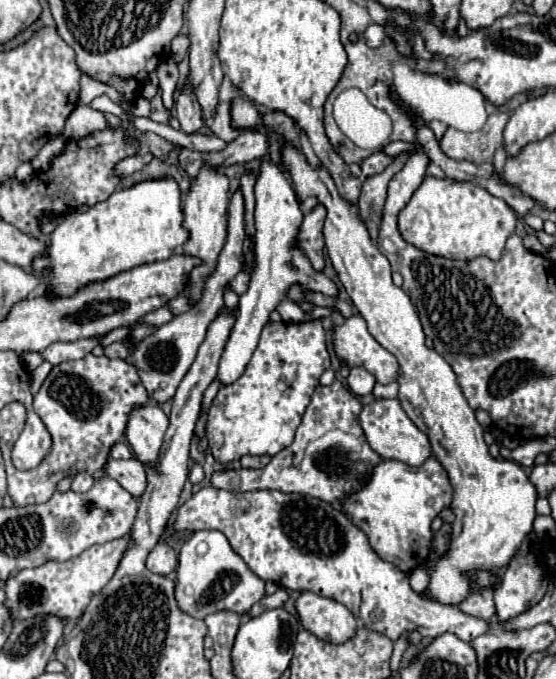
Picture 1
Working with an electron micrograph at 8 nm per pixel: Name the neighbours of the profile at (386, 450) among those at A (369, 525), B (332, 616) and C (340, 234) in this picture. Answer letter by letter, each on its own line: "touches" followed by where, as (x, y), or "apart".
A: touches (407, 463)
B: apart
C: touches (415, 424)

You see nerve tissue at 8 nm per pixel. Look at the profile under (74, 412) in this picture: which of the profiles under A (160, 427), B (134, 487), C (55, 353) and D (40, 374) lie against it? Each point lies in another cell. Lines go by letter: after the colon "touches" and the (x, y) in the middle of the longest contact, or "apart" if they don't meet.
A: touches (128, 417)
B: touches (104, 466)
C: touches (72, 359)
D: touches (43, 380)

